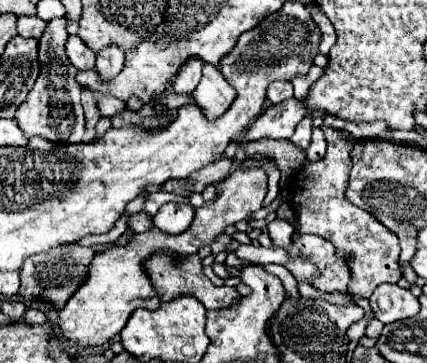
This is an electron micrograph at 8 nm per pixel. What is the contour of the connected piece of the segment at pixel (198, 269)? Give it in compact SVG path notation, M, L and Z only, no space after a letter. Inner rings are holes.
M153 255L153 259L149 259L149 263L145 263L145 269L149 271L153 285L157 287L161 301L171 301L181 295L193 295L199 303L203 303L205 309L221 309L221 307L231 307L233 303L237 303L241 299L241 295L235 287L229 287L229 285L217 287L211 283L209 277L205 277L199 255L191 255L185 261L181 261L181 259L175 261L171 255Z

